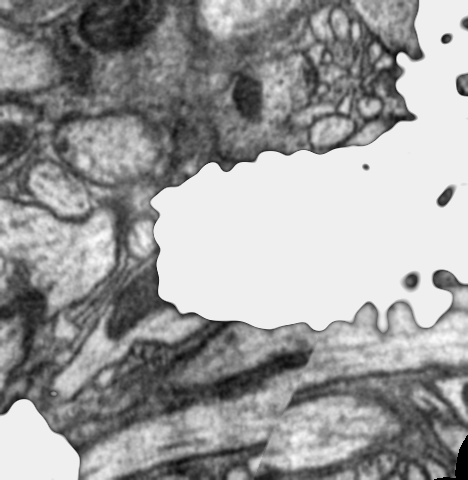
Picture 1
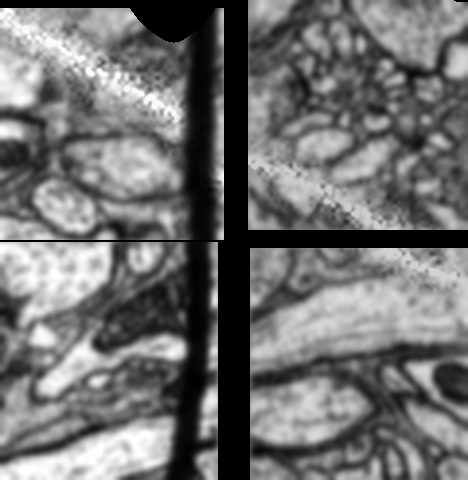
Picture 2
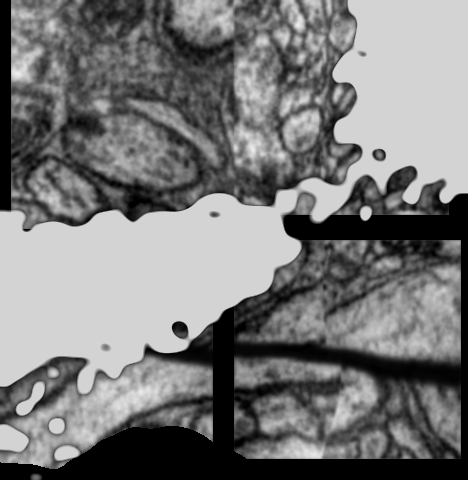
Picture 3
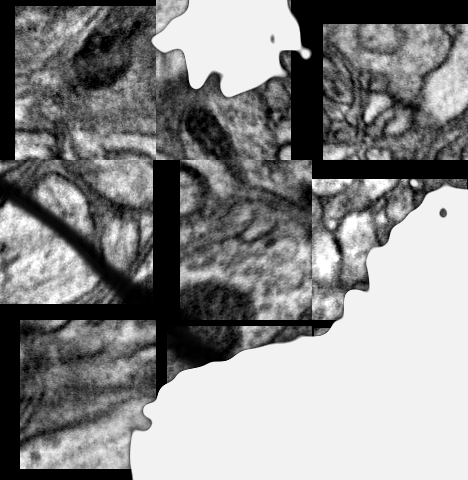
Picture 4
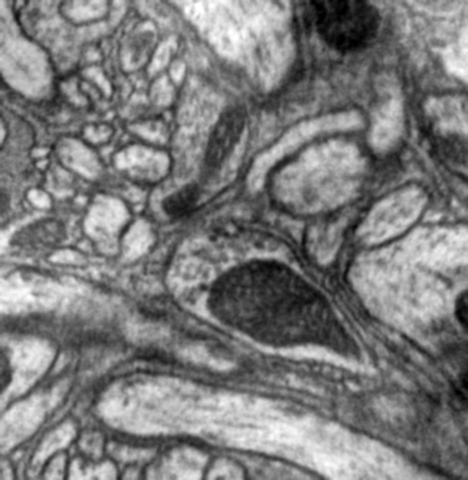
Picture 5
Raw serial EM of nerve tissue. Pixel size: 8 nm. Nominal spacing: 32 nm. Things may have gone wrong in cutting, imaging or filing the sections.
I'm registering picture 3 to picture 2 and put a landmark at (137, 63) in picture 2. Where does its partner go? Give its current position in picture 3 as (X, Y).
(110, 5)

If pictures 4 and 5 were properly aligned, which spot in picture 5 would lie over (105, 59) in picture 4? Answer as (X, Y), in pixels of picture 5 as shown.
(343, 23)

